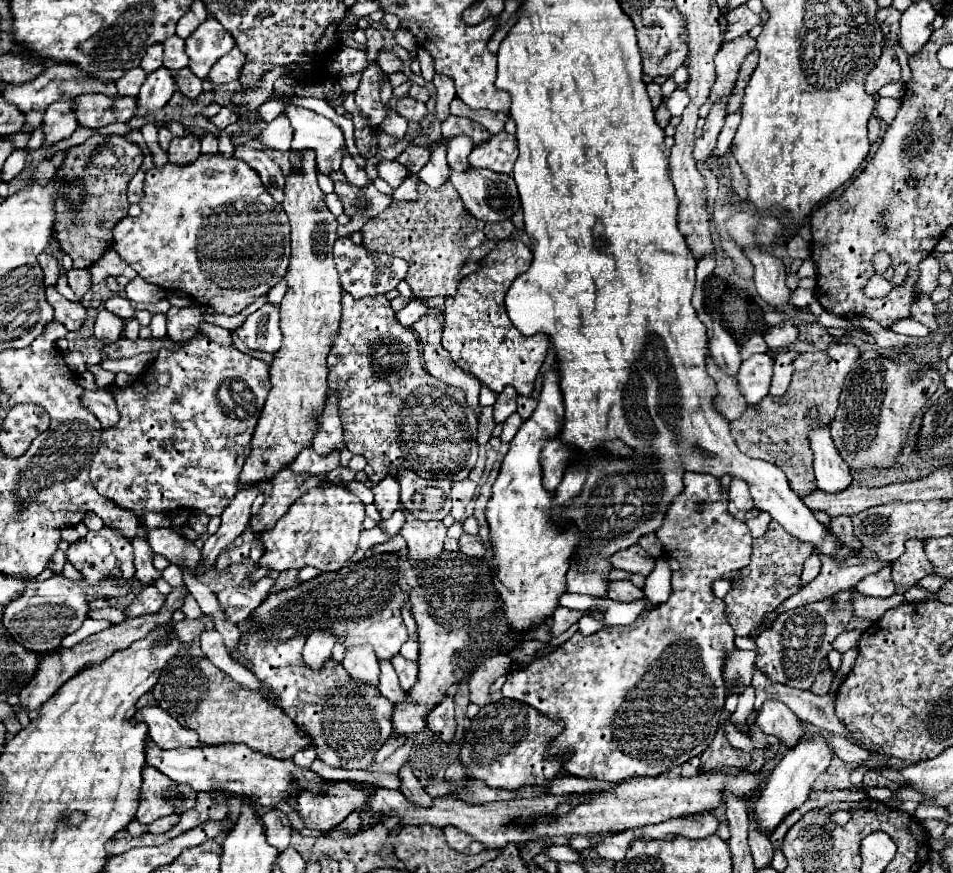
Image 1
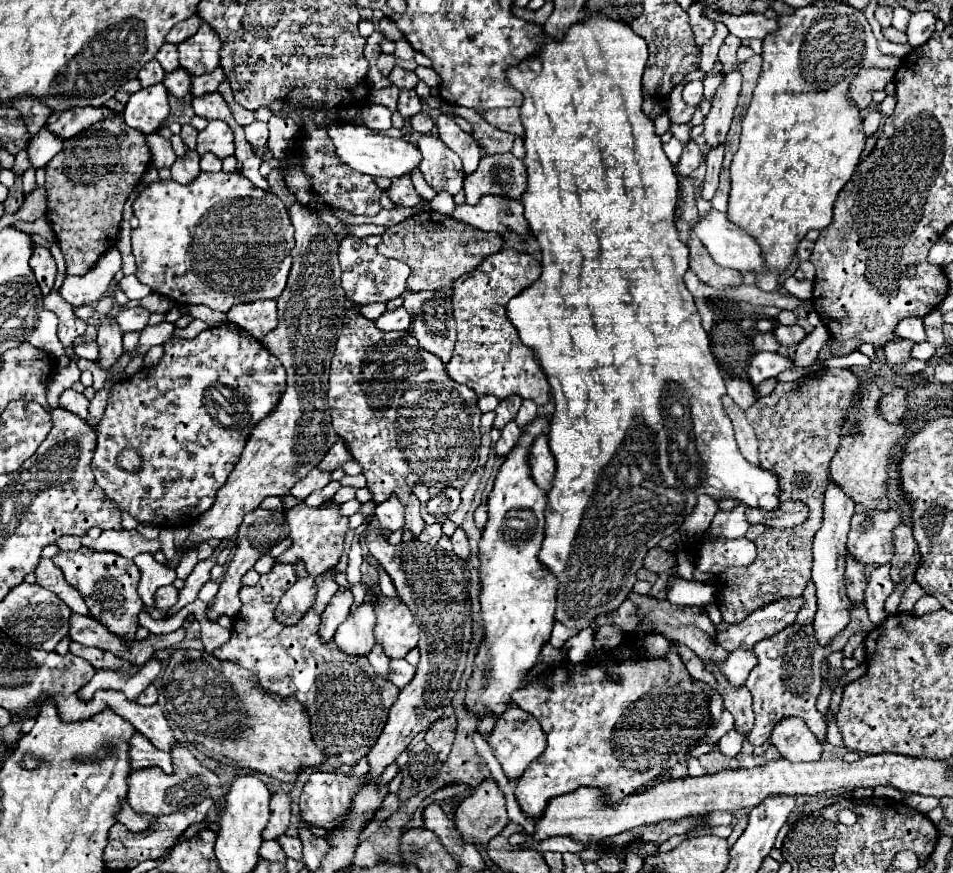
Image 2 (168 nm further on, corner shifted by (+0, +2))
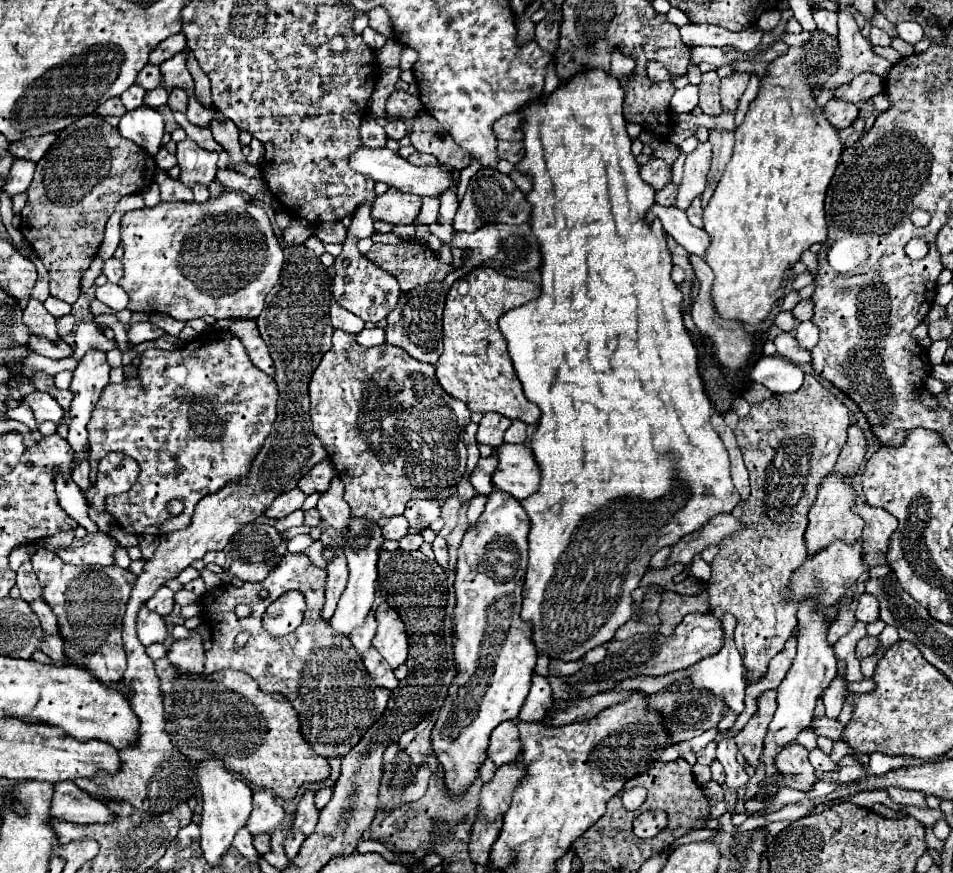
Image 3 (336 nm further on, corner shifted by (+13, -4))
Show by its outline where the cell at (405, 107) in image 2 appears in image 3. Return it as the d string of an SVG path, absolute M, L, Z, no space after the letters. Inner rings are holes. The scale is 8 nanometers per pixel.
M390 119L384 129L386 129L388 137L392 137L392 139L396 139L396 141L402 139L402 137L406 135L406 131L408 131L408 129L406 129L406 123L404 123L402 119Z

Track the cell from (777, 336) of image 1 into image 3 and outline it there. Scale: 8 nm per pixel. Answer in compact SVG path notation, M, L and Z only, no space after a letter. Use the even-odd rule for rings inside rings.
M780 333L776 339L774 339L774 345L776 345L776 353L796 365L800 363L810 363L810 351L802 349L796 341L796 337L792 333Z

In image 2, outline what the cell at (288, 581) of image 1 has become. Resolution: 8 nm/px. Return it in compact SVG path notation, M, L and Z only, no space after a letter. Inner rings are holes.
M301 561L295 565L277 563L271 573L261 575L257 585L241 589L239 595L243 607L235 617L231 639L215 649L213 657L253 671L263 689L281 697L295 697L307 709L315 743L323 747L327 755L335 755L351 765L363 759L369 745L377 741L377 733L385 727L389 707L397 699L399 689L391 681L379 677L365 657L349 657L335 645L335 641L321 641L321 613L339 589L333 579L335 573L335 569L329 569L317 575L317 603L297 625L285 627L275 619L279 597L283 595L283 589L289 589L297 579L303 579L309 573ZM265 595L271 595L273 601L267 603Z

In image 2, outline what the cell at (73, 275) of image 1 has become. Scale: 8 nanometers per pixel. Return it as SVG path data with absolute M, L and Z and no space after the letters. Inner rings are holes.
M113 247L105 255L101 255L101 259L85 277L67 275L59 293L71 307L91 305L93 301L99 301L107 293L111 279L119 269L121 269L121 253L117 247Z

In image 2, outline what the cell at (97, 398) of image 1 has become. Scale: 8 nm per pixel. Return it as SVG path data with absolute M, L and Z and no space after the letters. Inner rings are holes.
M65 389L61 393L59 407L69 411L69 413L73 413L73 415L77 415L77 417L83 417L83 419L89 415L89 411L87 411L89 409L89 401L85 399L83 393L77 393L73 389Z

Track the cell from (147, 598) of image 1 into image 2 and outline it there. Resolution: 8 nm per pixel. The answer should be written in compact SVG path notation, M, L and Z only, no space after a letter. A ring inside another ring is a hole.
M173 585L161 587L157 591L157 609L171 609L179 599L179 591Z

